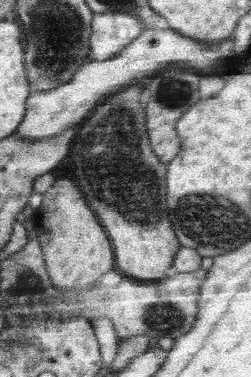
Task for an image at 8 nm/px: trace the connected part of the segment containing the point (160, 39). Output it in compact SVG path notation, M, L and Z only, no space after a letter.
M172 29L166 31L143 31L137 39L128 45L124 51L106 61L92 60L76 73L71 81L56 89L36 93L30 97L30 111L18 125L16 133L28 142L40 142L64 134L66 130L76 126L88 116L100 95L116 93L122 85L139 82L144 77L150 77L168 66L184 65L184 68L210 69L218 61L226 61L232 57L233 37L216 44L206 44L184 36L184 53L182 53L182 34Z

